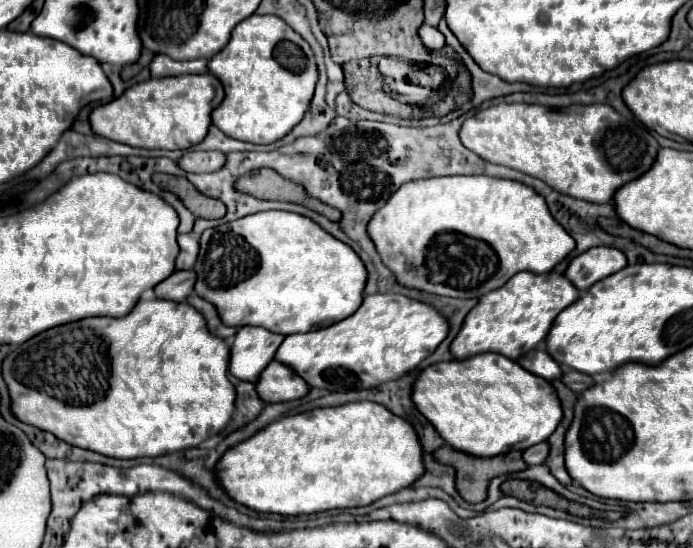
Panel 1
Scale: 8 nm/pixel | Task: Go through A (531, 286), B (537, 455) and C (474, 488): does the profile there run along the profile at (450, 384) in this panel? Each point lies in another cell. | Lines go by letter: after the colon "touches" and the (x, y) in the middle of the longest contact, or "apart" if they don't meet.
A: touches (486, 352)
B: touches (533, 445)
C: touches (480, 457)

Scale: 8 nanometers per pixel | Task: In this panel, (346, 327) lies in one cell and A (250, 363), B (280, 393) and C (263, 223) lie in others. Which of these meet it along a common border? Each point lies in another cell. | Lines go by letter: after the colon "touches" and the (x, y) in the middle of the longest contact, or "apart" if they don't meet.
A: touches (277, 348)
B: touches (293, 371)
C: touches (328, 325)

